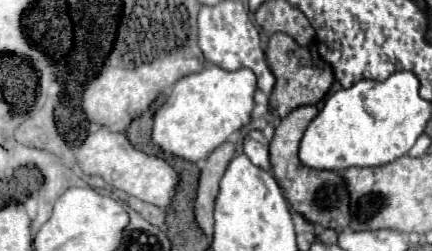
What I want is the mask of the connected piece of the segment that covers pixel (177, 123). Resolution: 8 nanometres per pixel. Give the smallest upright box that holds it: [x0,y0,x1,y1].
[151,64,257,164]

